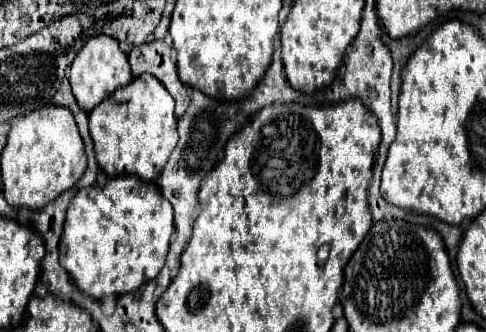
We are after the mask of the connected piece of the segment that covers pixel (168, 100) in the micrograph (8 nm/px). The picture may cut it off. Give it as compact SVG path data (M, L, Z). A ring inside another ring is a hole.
M141 74L125 88L113 92L89 112L89 132L95 144L99 166L109 176L141 176L153 180L159 176L177 146L177 120L173 114L175 100L163 84L149 74Z

